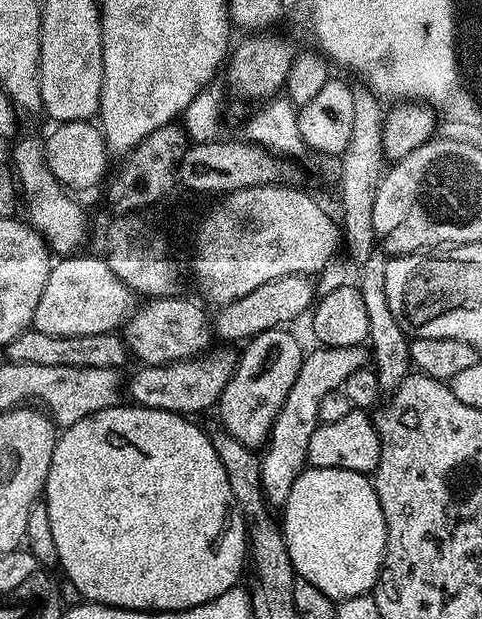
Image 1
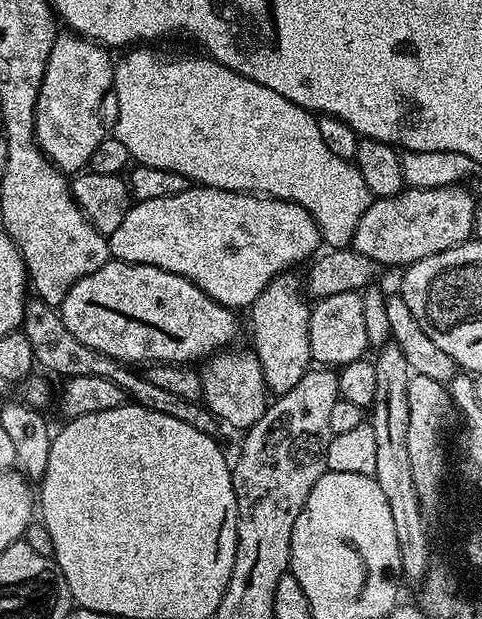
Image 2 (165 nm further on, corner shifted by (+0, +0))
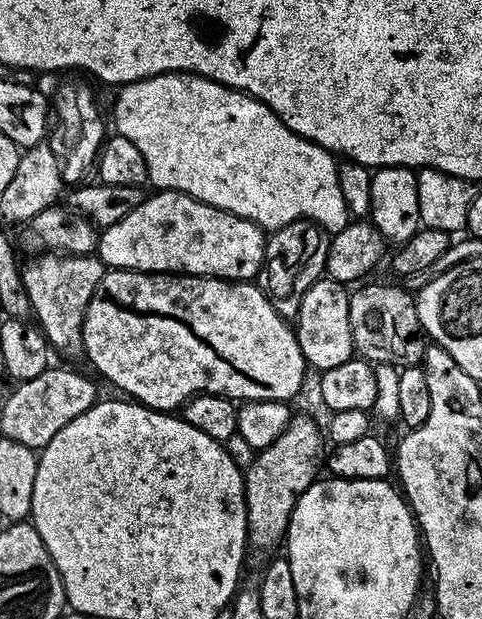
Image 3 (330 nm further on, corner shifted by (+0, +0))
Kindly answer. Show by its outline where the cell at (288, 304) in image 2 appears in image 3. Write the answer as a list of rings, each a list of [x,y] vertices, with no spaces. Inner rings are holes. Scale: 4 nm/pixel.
[[[295,220],[275,229],[267,237],[264,246],[264,264],[260,268],[258,283],[266,298],[270,298],[270,306],[274,306],[274,310],[278,310],[280,316],[295,318],[298,308],[302,306],[302,298],[306,298],[306,290],[310,290],[310,286],[314,286],[314,282],[325,275],[329,239],[329,233],[319,228],[313,220]]]

